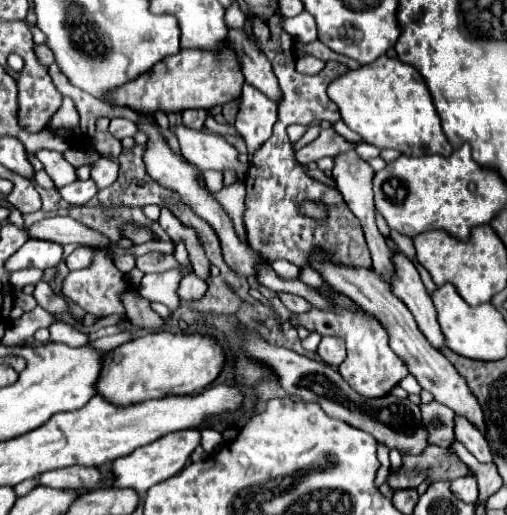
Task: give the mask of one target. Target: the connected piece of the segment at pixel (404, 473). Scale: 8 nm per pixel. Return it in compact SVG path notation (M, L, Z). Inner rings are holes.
M429 446L421 456L405 456L403 468L399 474L389 476L387 484L391 490L417 488L425 478L431 478L431 484L439 480L455 480L461 476L461 470L469 468L451 448Z

